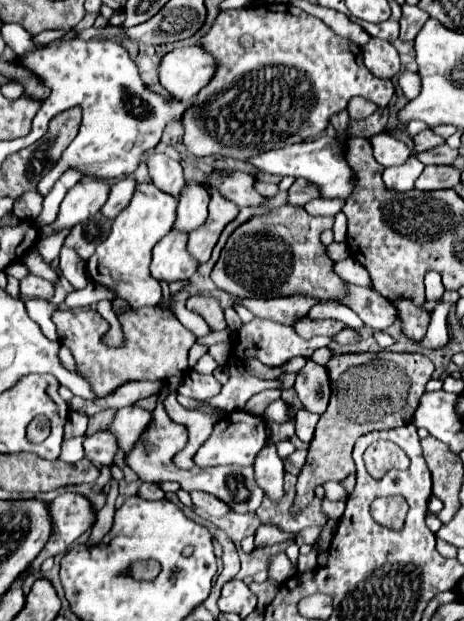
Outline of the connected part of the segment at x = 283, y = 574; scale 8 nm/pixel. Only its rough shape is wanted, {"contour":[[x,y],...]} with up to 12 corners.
{"contour":[[284,552],[272,558],[268,576],[284,582],[294,574],[294,568]]}

